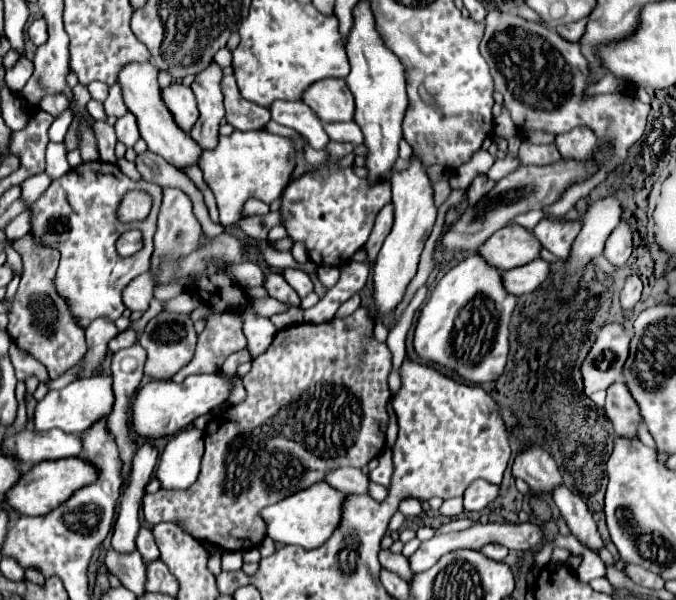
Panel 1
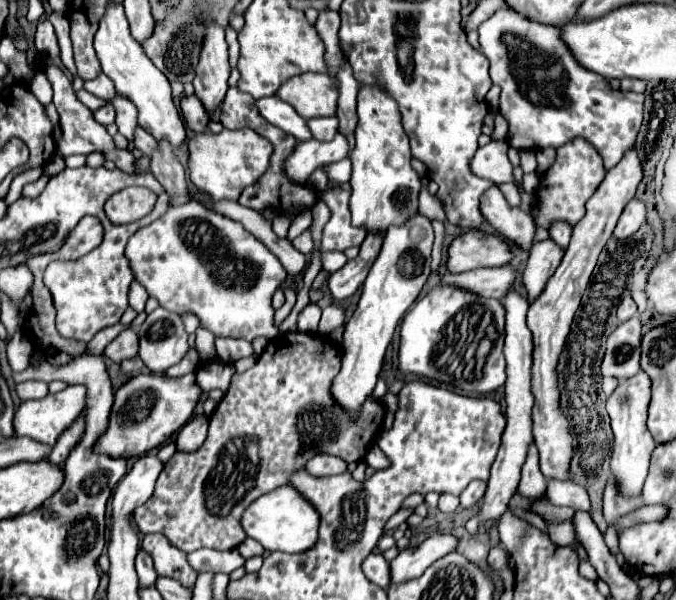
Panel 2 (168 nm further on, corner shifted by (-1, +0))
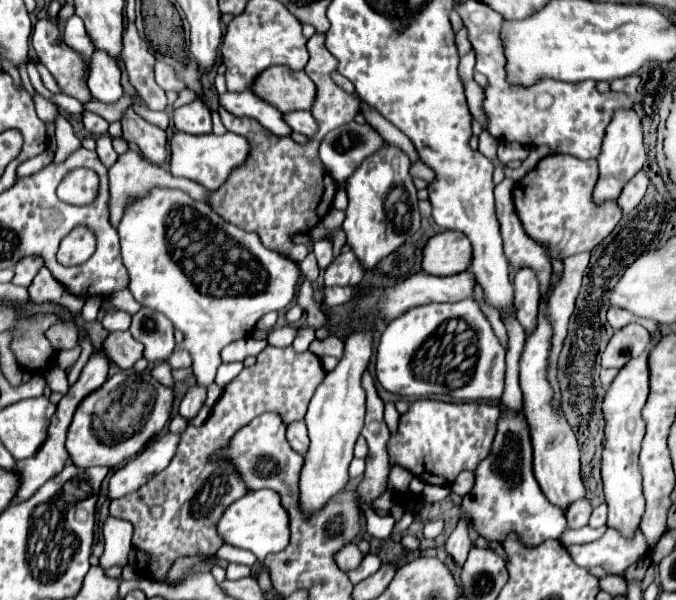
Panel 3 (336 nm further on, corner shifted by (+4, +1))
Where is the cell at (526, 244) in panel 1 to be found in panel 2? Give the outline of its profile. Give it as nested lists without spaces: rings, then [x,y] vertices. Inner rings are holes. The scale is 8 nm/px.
[[[471,229],[449,243],[447,269],[451,273],[463,273],[479,267],[501,267],[511,257],[507,243],[499,235]]]

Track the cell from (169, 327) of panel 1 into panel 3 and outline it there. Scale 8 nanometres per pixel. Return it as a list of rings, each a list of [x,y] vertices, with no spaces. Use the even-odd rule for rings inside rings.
[[[142,308],[132,316],[130,334],[144,344],[144,358],[148,362],[164,362],[174,352],[174,326],[162,312]]]

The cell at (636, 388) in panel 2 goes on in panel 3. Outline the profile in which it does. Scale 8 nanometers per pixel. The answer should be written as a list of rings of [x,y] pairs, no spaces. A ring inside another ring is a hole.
[[[648,352],[630,360],[614,378],[606,398],[602,402],[602,412],[606,420],[604,430],[604,450],[602,450],[602,482],[608,504],[608,526],[620,530],[624,536],[632,536],[640,518],[644,514],[644,494],[642,494],[642,474],[638,466],[640,444],[644,440],[644,420],[640,410],[648,398]]]

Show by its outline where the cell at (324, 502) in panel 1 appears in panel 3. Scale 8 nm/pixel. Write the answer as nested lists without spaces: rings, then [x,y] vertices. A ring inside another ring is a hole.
[[[254,490],[236,500],[220,518],[218,532],[222,534],[226,544],[250,550],[258,560],[264,560],[268,554],[276,554],[284,550],[290,542],[290,516],[282,506],[280,494],[274,490]]]

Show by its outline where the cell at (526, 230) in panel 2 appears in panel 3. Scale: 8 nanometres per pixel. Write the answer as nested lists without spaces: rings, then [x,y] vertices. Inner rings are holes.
[[[504,178],[494,188],[496,218],[500,222],[500,234],[504,240],[504,256],[514,268],[524,268],[524,266],[534,268],[538,272],[538,280],[540,280],[542,296],[544,296],[548,290],[552,266],[542,246],[524,232],[524,226],[520,224],[520,218],[516,216],[512,188],[514,188],[514,182],[510,178]]]

